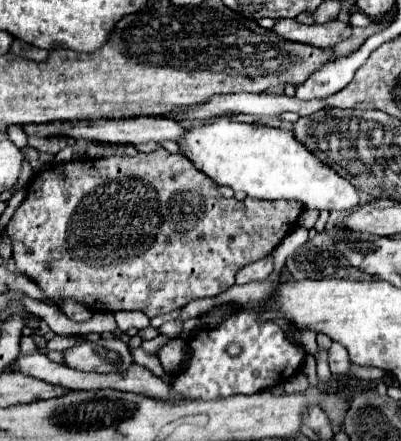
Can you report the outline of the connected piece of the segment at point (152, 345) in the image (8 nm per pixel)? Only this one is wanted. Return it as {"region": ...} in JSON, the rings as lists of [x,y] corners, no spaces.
{"region":[[[159,335],[159,337],[155,337],[155,339],[149,339],[149,341],[143,341],[143,345],[141,345],[141,349],[145,351],[145,353],[149,353],[149,355],[155,355],[163,345],[167,343],[167,337],[163,337],[163,335]]]}

